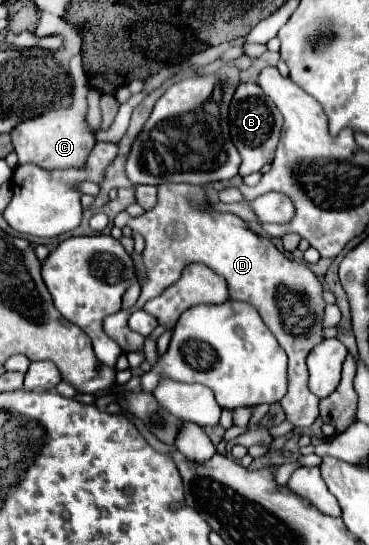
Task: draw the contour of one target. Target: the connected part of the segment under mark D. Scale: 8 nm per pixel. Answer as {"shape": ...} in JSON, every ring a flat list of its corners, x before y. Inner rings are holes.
{"shape":[[163,184,159,186,153,210,141,216,129,216,123,211,114,219,114,226,129,226,145,238,143,258,149,282,141,284,141,296,135,308,143,308,147,300,159,296,165,288,177,282,185,264,203,262,213,268,227,280,231,300,253,304,265,326,287,352,289,392,281,400,281,406,295,429,307,428,319,416,319,398,307,388,309,374,305,360,311,348,323,342,323,314,327,306,323,300,323,286,307,264,289,260,269,238,255,234,245,220,235,214,207,214,201,210,203,204,207,204,207,198,201,186]]}

